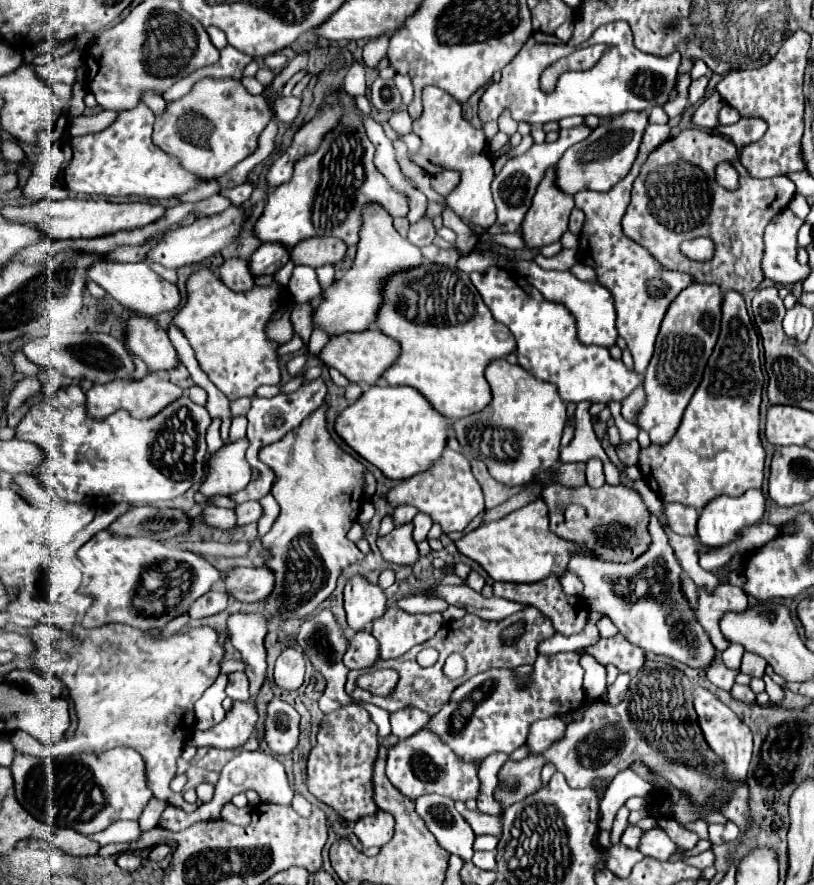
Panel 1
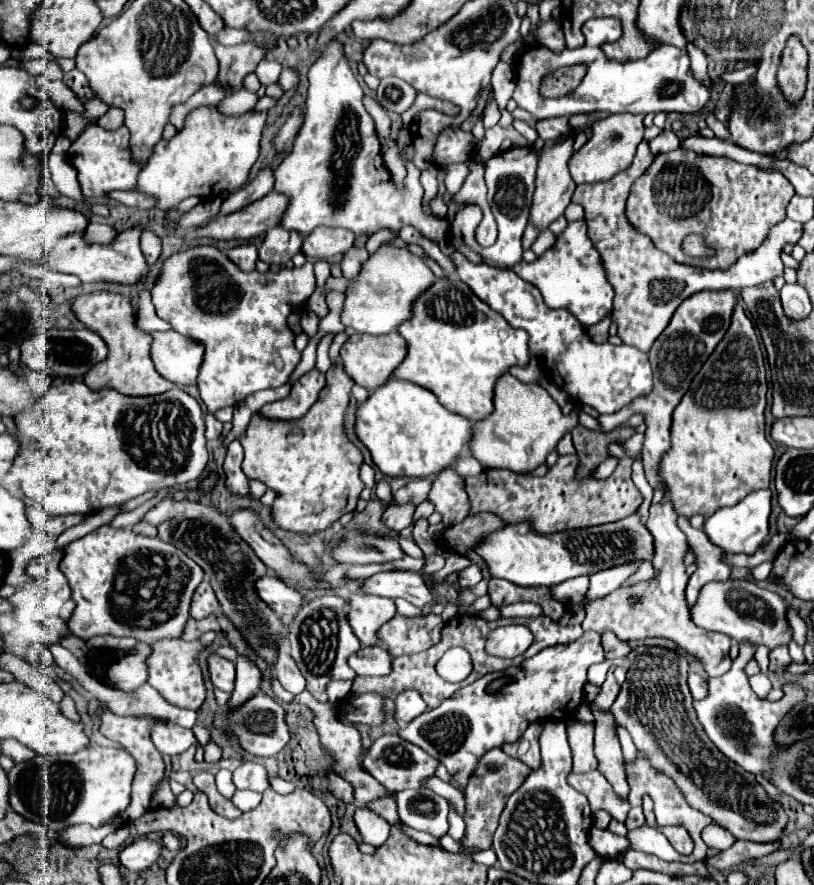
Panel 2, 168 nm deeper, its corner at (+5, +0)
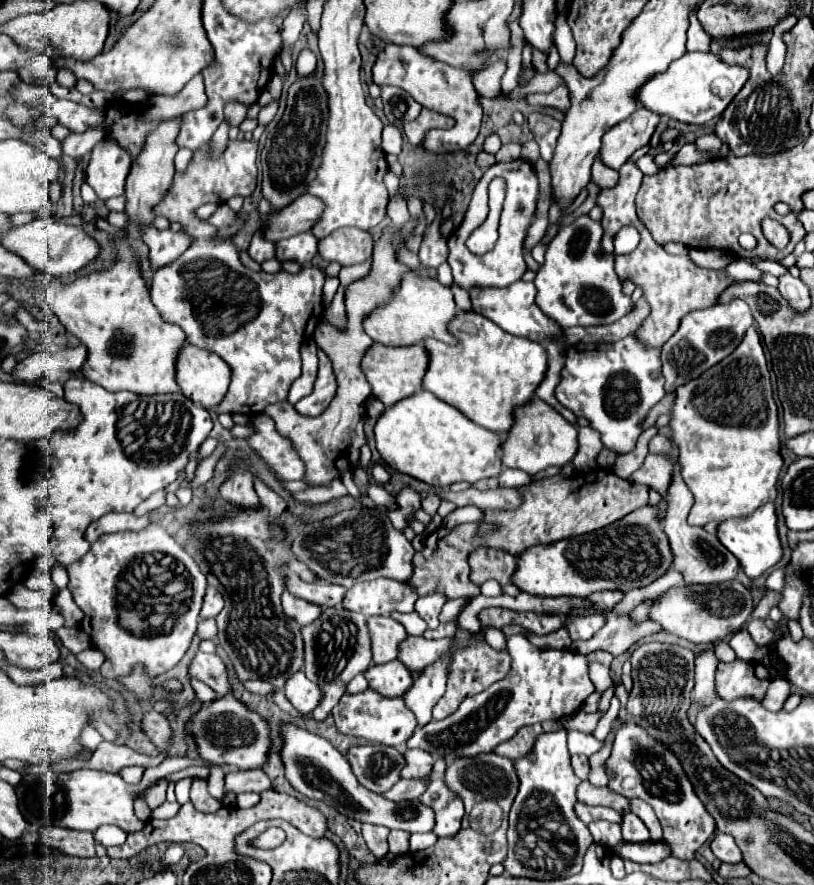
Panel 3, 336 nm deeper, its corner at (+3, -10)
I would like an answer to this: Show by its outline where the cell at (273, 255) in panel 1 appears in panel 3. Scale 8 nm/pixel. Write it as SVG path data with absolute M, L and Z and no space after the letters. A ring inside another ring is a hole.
M299 233L289 239L281 239L277 243L277 259L279 261L297 261L307 263L317 253L317 237L313 233Z

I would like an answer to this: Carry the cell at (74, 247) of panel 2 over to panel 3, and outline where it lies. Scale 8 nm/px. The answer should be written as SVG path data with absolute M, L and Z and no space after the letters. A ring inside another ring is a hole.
M35 217L27 225L11 227L11 231L5 233L3 243L9 251L25 259L31 267L39 271L47 271L53 277L79 271L89 261L93 261L99 253L99 243L93 237L89 237L81 227L65 221L57 221L53 217Z

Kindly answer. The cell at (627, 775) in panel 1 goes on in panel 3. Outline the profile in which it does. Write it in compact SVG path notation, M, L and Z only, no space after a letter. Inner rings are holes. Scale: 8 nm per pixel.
M593 821L589 823L589 831L595 839L595 843L601 843L603 847L615 847L621 839L621 827L609 821Z

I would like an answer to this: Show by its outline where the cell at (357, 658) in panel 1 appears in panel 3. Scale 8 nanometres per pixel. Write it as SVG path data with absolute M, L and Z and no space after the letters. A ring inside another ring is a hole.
M389 661L383 665L373 665L365 671L369 687L385 697L403 697L413 685L413 673L401 661Z

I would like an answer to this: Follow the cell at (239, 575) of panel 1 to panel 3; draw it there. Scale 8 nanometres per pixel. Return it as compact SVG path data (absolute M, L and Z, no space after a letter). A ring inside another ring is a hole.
M283 593L283 609L289 617L293 617L301 627L313 623L313 619L317 619L317 615L321 615L321 607L309 603L309 601L303 601L303 599L297 599L295 595L291 593Z

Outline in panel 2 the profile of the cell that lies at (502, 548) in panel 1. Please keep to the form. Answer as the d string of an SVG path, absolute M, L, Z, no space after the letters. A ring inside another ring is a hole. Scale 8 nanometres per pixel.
M639 513L625 517L615 523L573 529L553 535L535 533L533 525L521 521L519 525L505 525L491 533L479 549L475 549L489 567L489 573L499 579L507 579L521 587L537 587L537 585L559 585L567 579L579 575L593 575L601 569L619 565L629 559L651 559L653 555L653 537L641 525Z

